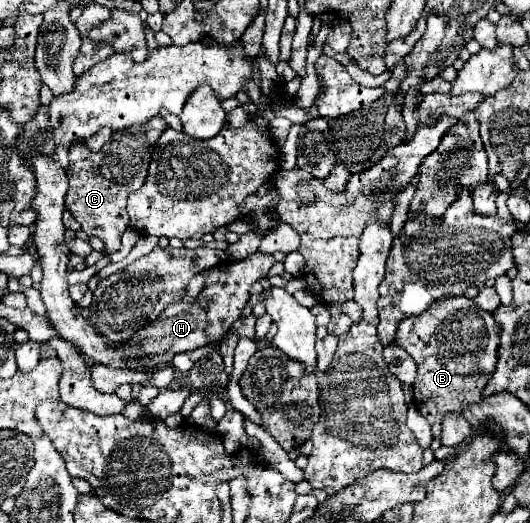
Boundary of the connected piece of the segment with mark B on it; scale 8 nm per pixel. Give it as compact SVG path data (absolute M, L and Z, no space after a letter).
M446 296L444 300L434 302L424 314L408 316L398 324L396 344L404 348L418 366L418 378L412 388L414 406L430 422L432 436L440 438L440 424L448 412L460 412L462 404L472 404L482 400L482 390L496 370L498 344L500 344L500 324L494 322L492 314L478 308L474 300L466 296Z

